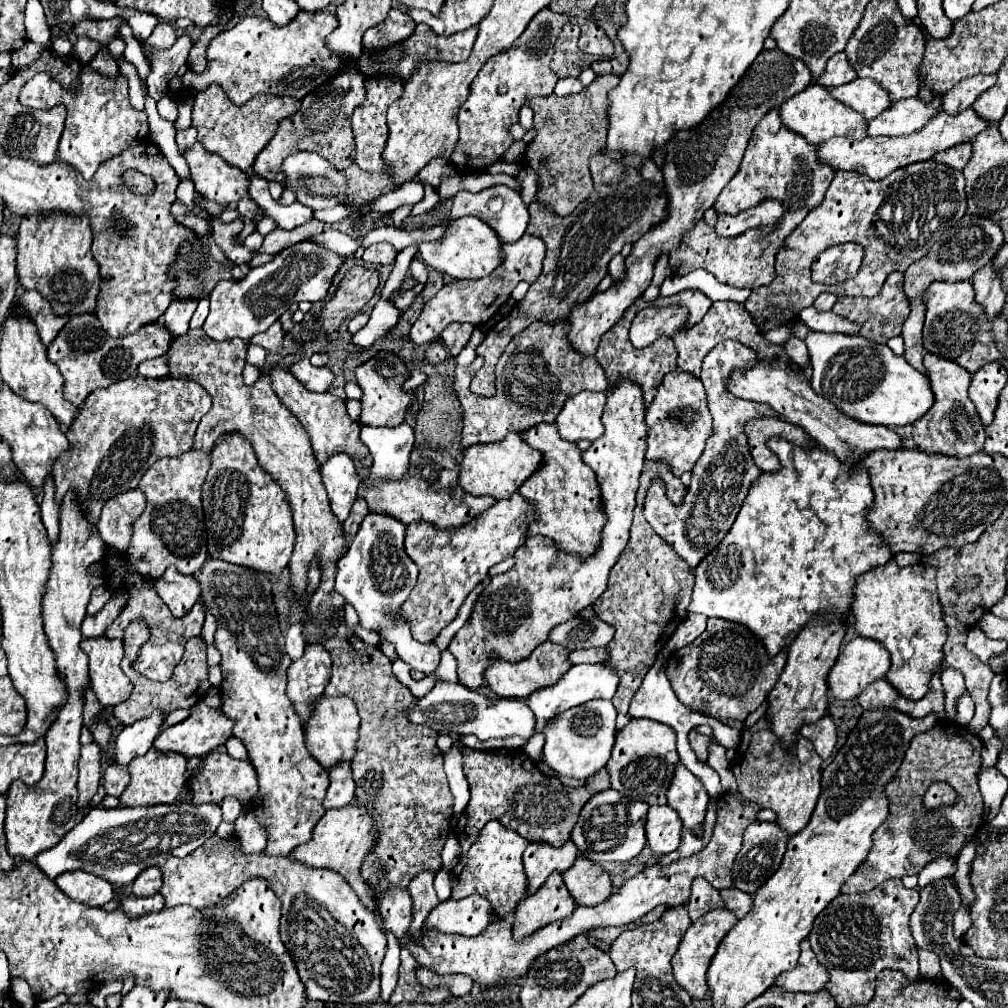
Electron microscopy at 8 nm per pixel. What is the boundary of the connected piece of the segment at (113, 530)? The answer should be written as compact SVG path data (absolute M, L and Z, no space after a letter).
M135 488L123 494L117 494L105 502L99 516L99 534L107 548L117 554L123 554L131 542L133 522L145 510L145 494Z

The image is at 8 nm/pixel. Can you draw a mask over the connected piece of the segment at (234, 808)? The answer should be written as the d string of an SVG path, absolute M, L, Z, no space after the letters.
M225 798L225 802L221 802L223 808L223 820L225 822L235 822L237 816L241 814L241 802L237 802L237 798Z

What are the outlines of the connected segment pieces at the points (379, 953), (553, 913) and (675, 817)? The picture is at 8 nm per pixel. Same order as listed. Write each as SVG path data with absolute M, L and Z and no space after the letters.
M213 836L201 848L191 852L187 858L167 858L167 862L161 866L161 878L163 878L163 886L159 894L165 898L165 908L173 908L179 904L189 904L193 908L207 908L225 900L243 882L251 878L265 878L271 884L273 892L283 902L281 940L287 946L291 958L295 960L299 976L307 986L307 998L321 1000L321 1002L335 1002L335 1004L339 1002L371 1004L379 1000L379 976L381 976L379 968L385 958L387 938L381 932L377 916L363 906L363 902L353 892L353 888L335 870L311 868L297 862L291 856L267 856L265 852L243 854L237 838Z
M553 872L533 896L519 902L513 922L513 936L525 938L525 934L533 934L551 922L563 920L575 910L575 906L577 904L563 884L563 876Z
M651 806L645 820L645 836L649 842L649 848L657 856L671 854L677 850L681 840L681 818L679 814L669 806Z

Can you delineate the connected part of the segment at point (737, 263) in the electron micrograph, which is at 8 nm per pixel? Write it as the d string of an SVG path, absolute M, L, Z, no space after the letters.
M787 210L783 214L783 220L777 222L775 226L759 226L759 228L747 230L747 232L733 236L733 238L717 236L711 226L707 226L703 220L699 220L693 226L693 230L685 232L677 250L671 252L671 256L669 256L671 270L673 270L673 274L683 276L695 268L703 268L709 274L713 274L719 282L735 286L735 288L753 290L759 286L767 286L775 278L773 264L775 264L777 252L783 248L787 234L807 216L807 212L809 210Z

